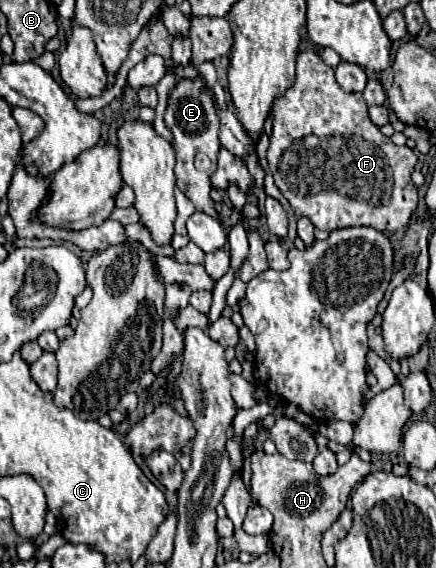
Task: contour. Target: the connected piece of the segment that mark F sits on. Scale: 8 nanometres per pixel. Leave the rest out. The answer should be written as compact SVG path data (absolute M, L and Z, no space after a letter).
M304 51L304 53L298 53L298 61L296 61L296 83L294 87L290 87L282 99L278 99L274 103L274 113L272 113L272 121L274 121L274 127L272 127L272 137L270 137L270 149L268 149L268 167L274 175L274 185L282 191L282 195L288 199L292 211L296 213L296 217L308 217L316 229L320 231L334 231L334 229L344 229L344 227L374 227L378 229L380 233L384 235L392 235L400 229L404 229L412 217L412 213L416 211L416 205L418 205L418 193L416 193L416 187L410 179L410 173L414 171L414 165L416 165L416 155L410 147L398 147L390 141L390 137L382 135L380 129L370 123L370 117L368 117L368 105L366 101L362 99L360 93L346 93L338 87L336 79L334 79L334 69L328 67L314 51Z

